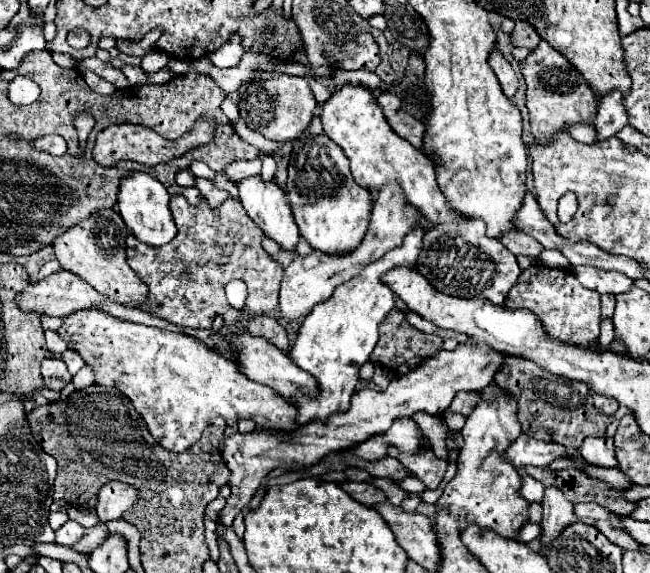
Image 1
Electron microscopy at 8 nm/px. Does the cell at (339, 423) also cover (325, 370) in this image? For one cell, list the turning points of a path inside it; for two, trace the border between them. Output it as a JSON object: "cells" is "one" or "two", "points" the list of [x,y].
{"cells":"two","points":[[298,427],[314,421],[327,423],[327,420],[333,414],[346,412],[349,410],[351,398],[356,392]]}

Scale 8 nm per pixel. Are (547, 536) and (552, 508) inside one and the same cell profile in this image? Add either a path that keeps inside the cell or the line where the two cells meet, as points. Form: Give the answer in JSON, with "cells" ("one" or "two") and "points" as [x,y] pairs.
{"cells":"one","points":[[552,522]]}

